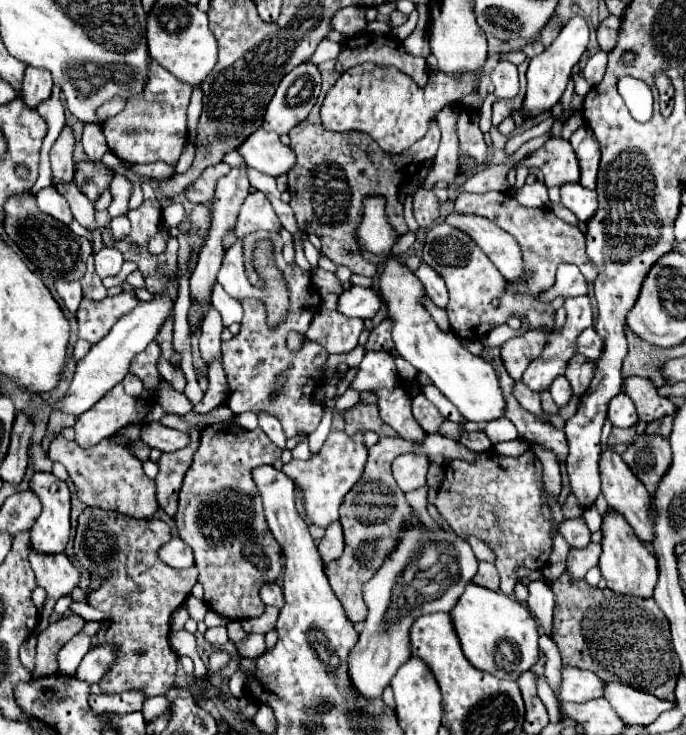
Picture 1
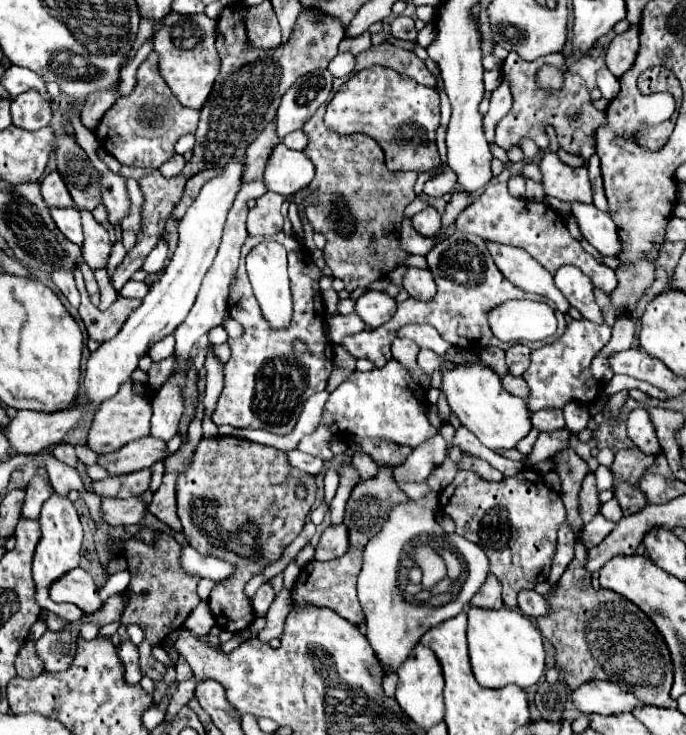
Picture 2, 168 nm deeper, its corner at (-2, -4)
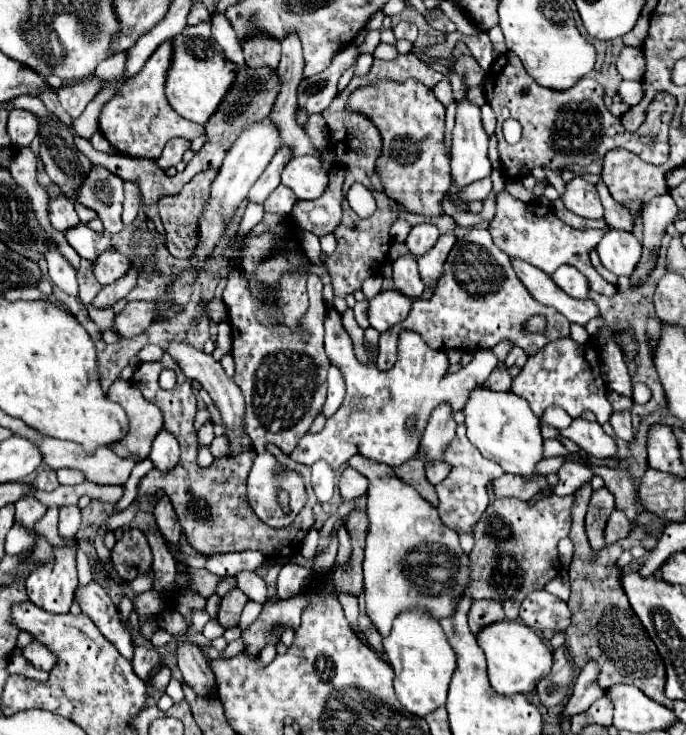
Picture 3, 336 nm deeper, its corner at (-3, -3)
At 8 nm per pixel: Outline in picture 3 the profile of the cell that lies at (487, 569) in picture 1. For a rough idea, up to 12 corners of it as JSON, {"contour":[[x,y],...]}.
{"contour":[[472,601],[468,625],[474,635],[504,619],[498,601]]}

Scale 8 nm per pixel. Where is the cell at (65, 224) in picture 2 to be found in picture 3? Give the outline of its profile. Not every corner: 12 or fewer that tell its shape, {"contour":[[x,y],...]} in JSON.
{"contour":[[84,223],[66,233],[68,243],[86,261],[116,249],[112,237]]}

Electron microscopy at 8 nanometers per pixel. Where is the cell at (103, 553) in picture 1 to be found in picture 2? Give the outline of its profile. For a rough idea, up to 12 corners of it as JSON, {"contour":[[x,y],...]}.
{"contour":[[155,530],[153,544],[109,540],[131,582],[121,622],[143,628],[139,668],[159,682],[153,648],[199,604],[179,566],[181,546]]}

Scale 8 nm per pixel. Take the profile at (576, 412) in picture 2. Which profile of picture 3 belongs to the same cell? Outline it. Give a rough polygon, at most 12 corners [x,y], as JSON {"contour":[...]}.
{"contour":[[578,417],[560,437],[590,457],[616,459],[616,441],[598,423]]}

